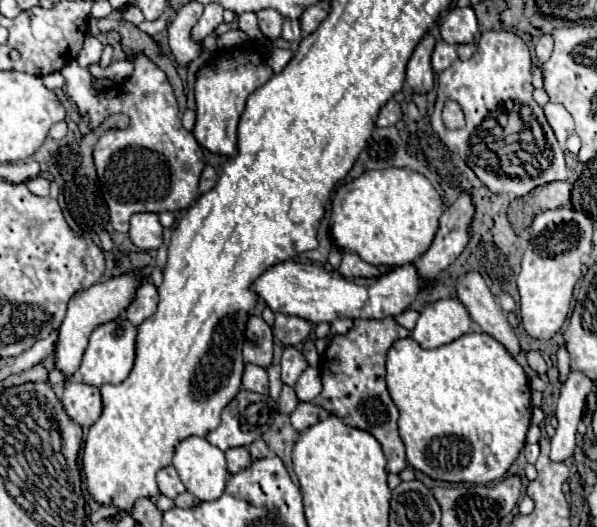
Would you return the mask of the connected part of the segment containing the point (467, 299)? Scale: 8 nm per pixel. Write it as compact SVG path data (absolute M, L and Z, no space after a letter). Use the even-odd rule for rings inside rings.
M467 273L463 279L459 279L457 293L459 293L459 301L467 307L477 327L481 327L481 331L495 337L499 343L505 345L505 349L513 357L517 357L521 353L519 339L511 329L507 315L503 313L493 293L485 285L483 277L479 273Z

